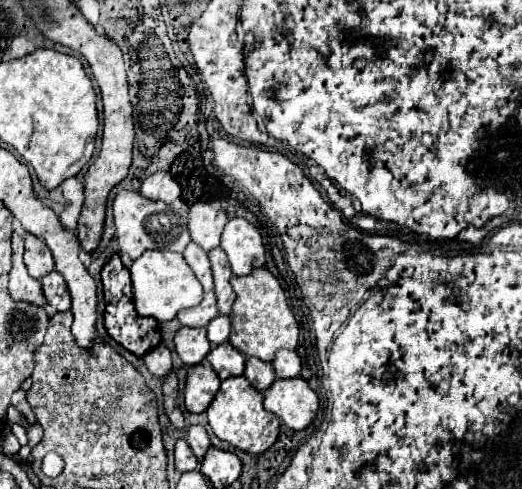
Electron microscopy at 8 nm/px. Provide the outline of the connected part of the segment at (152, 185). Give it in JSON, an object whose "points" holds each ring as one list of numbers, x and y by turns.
{"points":[[157,171,153,175,149,175,143,183,139,193,147,199,153,201,163,201,163,203,173,203,175,199,179,199,181,195,181,187,179,183,171,177,171,173,167,171]]}

